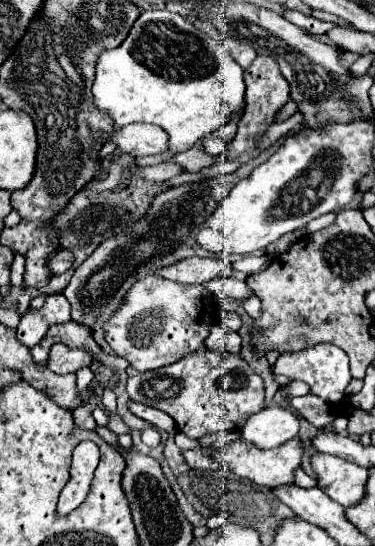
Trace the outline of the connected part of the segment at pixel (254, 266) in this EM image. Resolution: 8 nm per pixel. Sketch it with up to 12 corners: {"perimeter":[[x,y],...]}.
{"perimeter":[[250,254],[232,266],[246,274],[258,274],[268,268],[266,254]]}

